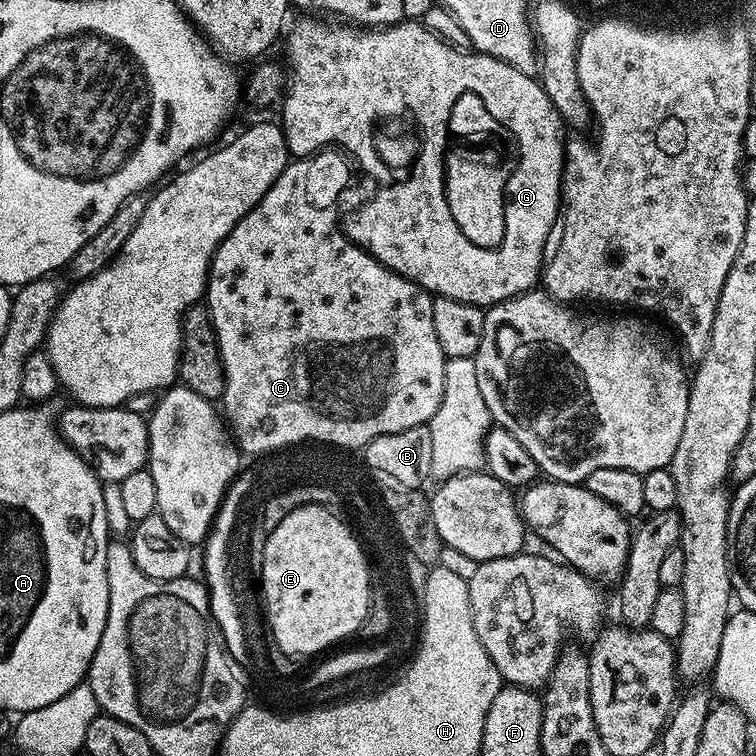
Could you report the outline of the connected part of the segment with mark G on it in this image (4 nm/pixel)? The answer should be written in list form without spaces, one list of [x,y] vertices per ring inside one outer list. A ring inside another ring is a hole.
[[[324,18],[304,19],[308,20],[298,21],[293,28],[291,25],[286,32],[288,45],[285,46],[284,52],[288,55],[288,64],[286,63],[286,83],[282,99],[278,104],[278,109],[280,108],[278,123],[284,130],[286,146],[293,157],[310,156],[313,152],[321,151],[325,146],[339,146],[353,161],[356,159],[376,179],[376,184],[380,187],[376,192],[376,197],[373,200],[366,201],[357,212],[350,213],[348,221],[343,221],[344,235],[349,240],[354,241],[359,248],[368,252],[375,260],[385,264],[390,270],[394,270],[400,276],[404,276],[410,282],[414,282],[418,287],[424,288],[436,296],[454,298],[458,302],[466,302],[467,304],[491,306],[501,304],[503,300],[509,300],[511,296],[521,296],[523,292],[533,291],[541,279],[542,265],[546,260],[544,243],[547,242],[552,227],[554,227],[553,232],[557,227],[558,217],[562,212],[560,183],[564,177],[564,146],[566,143],[566,135],[564,136],[566,124],[560,111],[554,106],[554,102],[550,102],[544,85],[540,83],[539,79],[536,76],[522,74],[522,70],[514,70],[514,66],[510,66],[493,56],[488,56],[484,52],[455,48],[453,44],[447,44],[445,40],[440,39],[429,28],[425,28],[423,24],[415,20],[406,18],[401,24],[395,24],[389,28],[365,30],[347,22],[329,22]],[[462,94],[474,94],[474,98],[478,102],[482,102],[489,121],[493,125],[496,123],[504,131],[509,146],[516,151],[516,161],[512,164],[512,173],[501,171],[498,176],[502,182],[502,220],[508,224],[508,236],[506,236],[502,254],[478,254],[476,246],[472,244],[472,240],[468,238],[468,234],[460,226],[458,218],[454,216],[454,210],[452,210],[452,204],[450,204],[450,166],[452,166],[452,162],[477,162],[474,170],[470,170],[466,174],[480,174],[485,165],[478,162],[478,158],[482,158],[482,155],[490,150],[486,141],[474,140],[474,138],[470,138],[470,134],[450,134],[450,117],[452,117],[456,102],[462,98]]]

